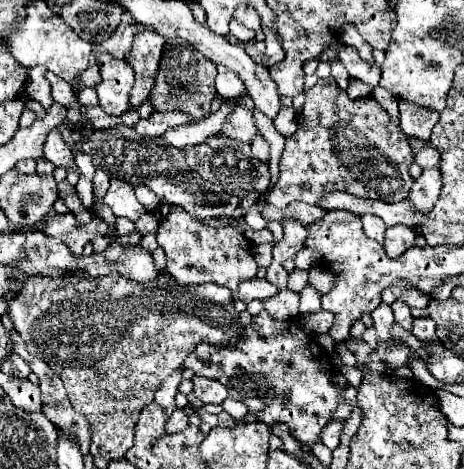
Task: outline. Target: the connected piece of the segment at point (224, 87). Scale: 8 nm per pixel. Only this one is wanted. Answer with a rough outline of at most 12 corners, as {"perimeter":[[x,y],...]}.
{"perimeter":[[218,66],[216,92],[224,98],[244,96],[240,76]]}

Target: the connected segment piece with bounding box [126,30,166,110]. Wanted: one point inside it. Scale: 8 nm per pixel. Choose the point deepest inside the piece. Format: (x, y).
(146, 51)

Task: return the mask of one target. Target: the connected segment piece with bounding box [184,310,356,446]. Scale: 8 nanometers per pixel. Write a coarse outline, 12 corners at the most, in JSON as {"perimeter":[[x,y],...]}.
{"perimeter":[[266,310],[184,360],[308,446],[338,390],[316,340]]}

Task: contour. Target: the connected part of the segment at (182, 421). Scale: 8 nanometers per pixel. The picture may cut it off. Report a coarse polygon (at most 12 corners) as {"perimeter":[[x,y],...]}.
{"perimeter":[[176,410],[166,422],[166,434],[182,432],[188,426],[184,410]]}

